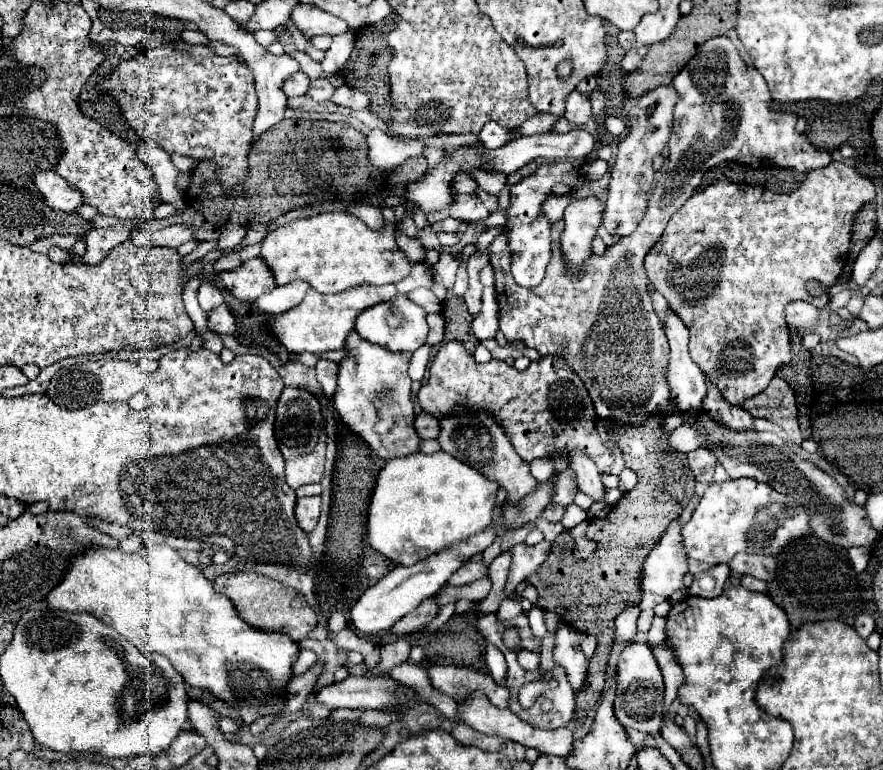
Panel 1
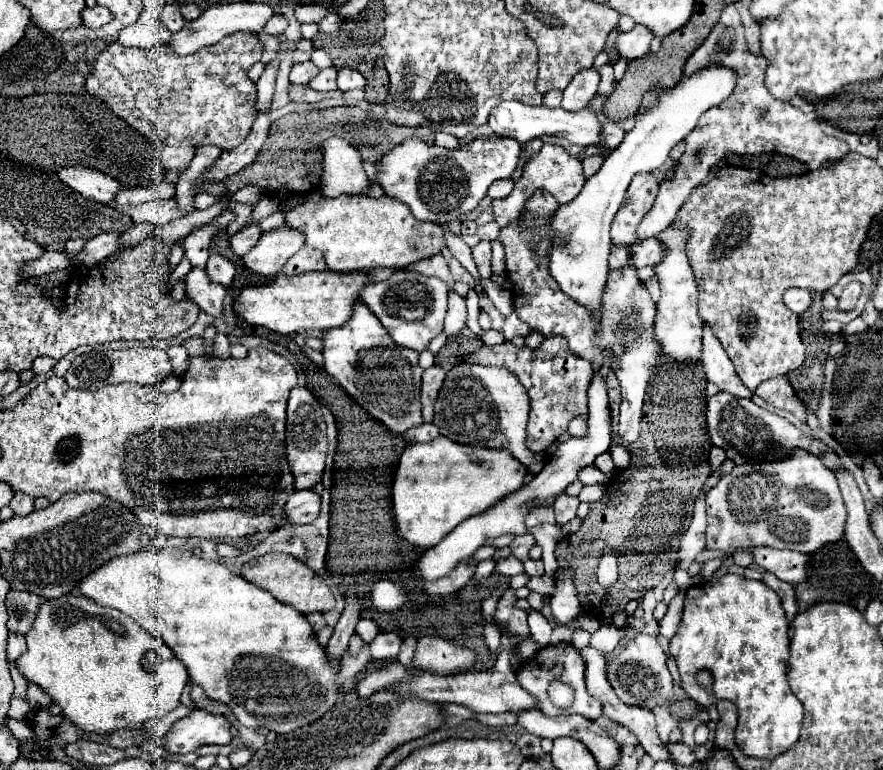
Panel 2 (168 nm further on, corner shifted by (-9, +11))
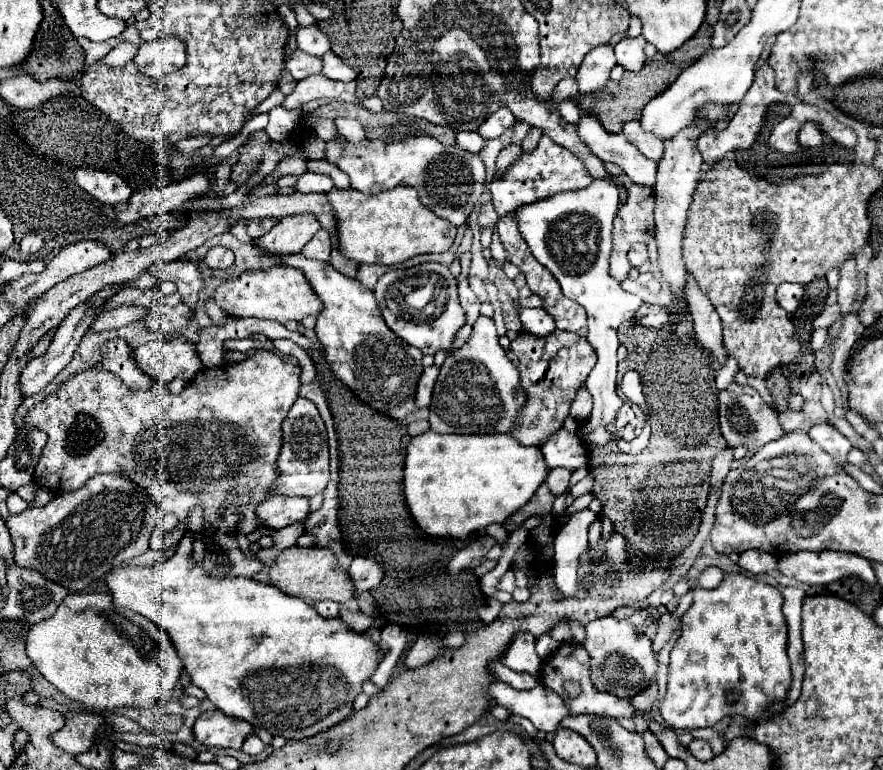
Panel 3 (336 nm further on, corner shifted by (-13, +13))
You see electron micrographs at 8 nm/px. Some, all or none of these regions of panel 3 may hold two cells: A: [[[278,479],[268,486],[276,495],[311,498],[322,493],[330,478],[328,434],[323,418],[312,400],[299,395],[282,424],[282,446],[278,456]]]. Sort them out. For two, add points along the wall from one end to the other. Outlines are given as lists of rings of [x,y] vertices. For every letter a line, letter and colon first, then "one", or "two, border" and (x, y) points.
A: one

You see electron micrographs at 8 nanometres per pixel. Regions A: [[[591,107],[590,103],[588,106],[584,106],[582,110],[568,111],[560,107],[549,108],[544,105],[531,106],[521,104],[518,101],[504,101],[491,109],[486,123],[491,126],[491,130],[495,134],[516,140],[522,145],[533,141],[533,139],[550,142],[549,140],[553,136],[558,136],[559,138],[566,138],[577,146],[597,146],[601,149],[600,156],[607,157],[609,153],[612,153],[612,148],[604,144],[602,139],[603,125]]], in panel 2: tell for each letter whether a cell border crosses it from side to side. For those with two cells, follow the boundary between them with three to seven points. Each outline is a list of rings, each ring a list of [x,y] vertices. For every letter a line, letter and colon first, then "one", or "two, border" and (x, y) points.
A: one

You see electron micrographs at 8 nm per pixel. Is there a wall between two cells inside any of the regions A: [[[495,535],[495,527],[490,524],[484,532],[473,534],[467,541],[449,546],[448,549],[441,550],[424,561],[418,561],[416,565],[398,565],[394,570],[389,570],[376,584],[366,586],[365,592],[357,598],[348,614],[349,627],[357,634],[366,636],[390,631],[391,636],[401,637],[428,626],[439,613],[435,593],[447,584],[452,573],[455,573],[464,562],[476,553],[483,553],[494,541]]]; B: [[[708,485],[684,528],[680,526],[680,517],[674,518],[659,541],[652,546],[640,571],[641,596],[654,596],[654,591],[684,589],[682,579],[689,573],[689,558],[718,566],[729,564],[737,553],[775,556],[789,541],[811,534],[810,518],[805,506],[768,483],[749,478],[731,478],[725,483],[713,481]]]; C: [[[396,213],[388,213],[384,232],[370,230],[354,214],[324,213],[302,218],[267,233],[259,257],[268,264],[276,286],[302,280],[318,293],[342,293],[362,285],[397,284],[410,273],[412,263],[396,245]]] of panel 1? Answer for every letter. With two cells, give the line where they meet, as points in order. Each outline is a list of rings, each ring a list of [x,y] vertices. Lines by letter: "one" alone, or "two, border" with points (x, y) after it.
A: two, border (433, 597), (424, 599), (414, 610), (402, 616), (390, 630)
B: two, border (683, 528), (681, 534), (688, 558)
C: one

